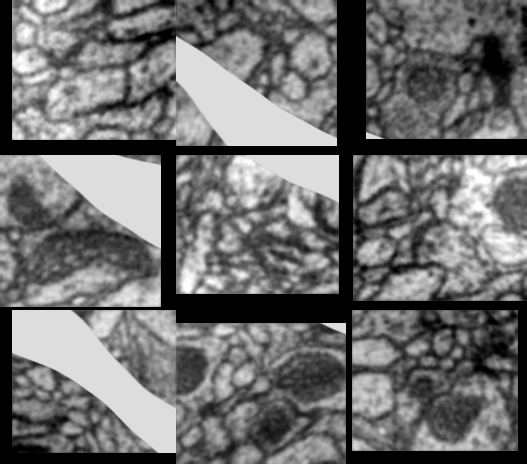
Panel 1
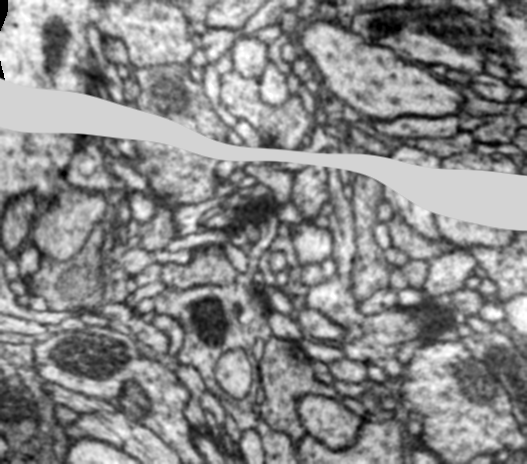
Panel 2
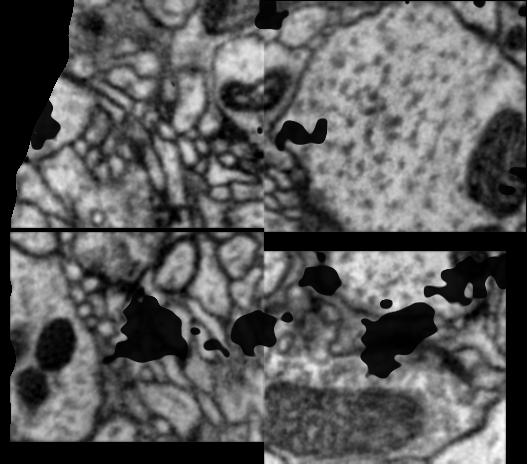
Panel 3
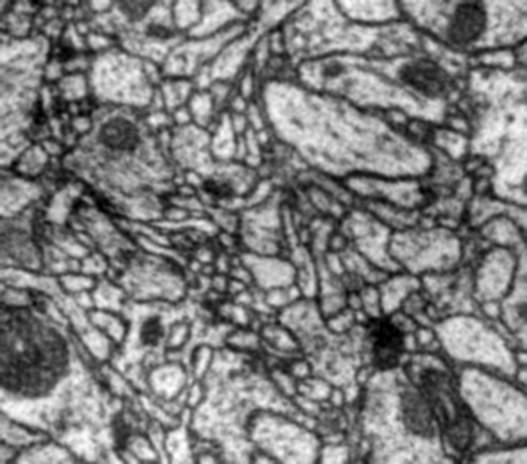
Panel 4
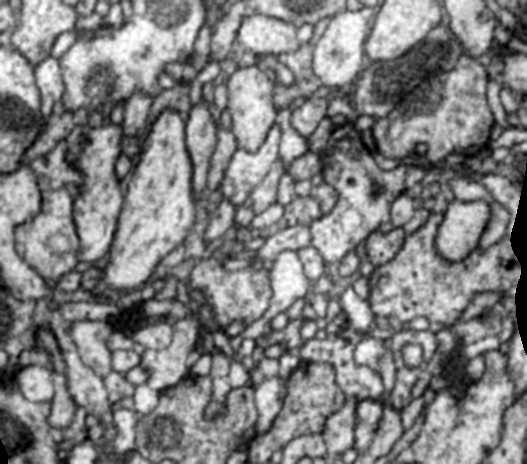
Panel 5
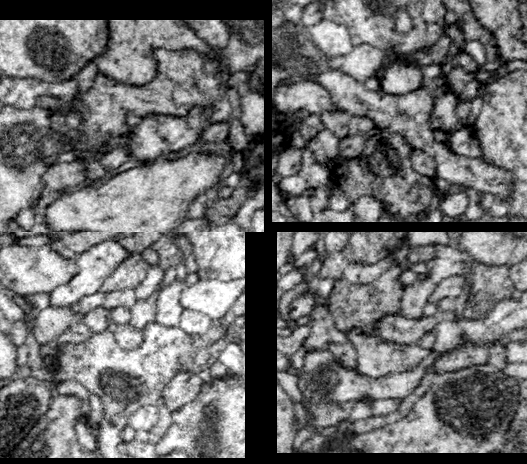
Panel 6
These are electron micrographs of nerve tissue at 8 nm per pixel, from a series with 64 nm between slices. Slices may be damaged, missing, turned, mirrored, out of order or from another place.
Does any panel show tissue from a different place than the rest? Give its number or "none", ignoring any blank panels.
3

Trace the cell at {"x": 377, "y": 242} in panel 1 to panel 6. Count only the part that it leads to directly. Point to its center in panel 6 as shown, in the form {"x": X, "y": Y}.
{"x": 145, "y": 419}

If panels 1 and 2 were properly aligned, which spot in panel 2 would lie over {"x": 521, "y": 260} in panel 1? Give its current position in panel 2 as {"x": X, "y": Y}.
{"x": 228, "y": 395}

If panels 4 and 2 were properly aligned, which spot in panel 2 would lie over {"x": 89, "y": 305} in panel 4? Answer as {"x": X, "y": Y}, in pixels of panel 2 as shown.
{"x": 149, "y": 311}

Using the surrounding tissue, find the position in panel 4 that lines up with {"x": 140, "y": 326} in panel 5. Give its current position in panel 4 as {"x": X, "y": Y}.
{"x": 234, "y": 128}

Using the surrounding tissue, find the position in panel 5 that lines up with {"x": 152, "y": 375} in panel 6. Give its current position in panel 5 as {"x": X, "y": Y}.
{"x": 362, "y": 215}

